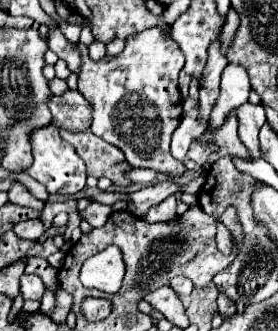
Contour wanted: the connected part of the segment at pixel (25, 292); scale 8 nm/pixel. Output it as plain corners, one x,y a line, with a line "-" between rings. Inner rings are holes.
22,275
20,277
20,295
24,299
42,299
44,283
38,275

